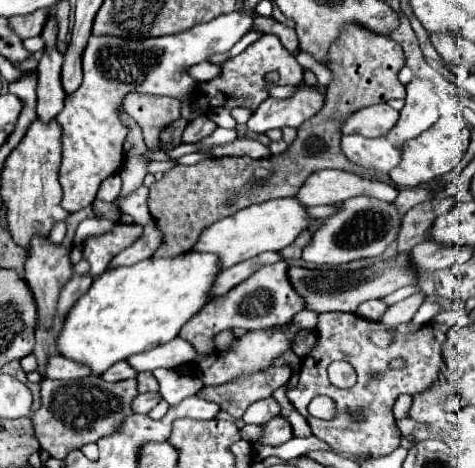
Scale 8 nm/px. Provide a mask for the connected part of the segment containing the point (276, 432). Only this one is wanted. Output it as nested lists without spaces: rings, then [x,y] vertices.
[[[276,416],[268,424],[264,424],[264,437],[259,443],[266,446],[280,446],[293,437],[292,428],[286,418]]]

